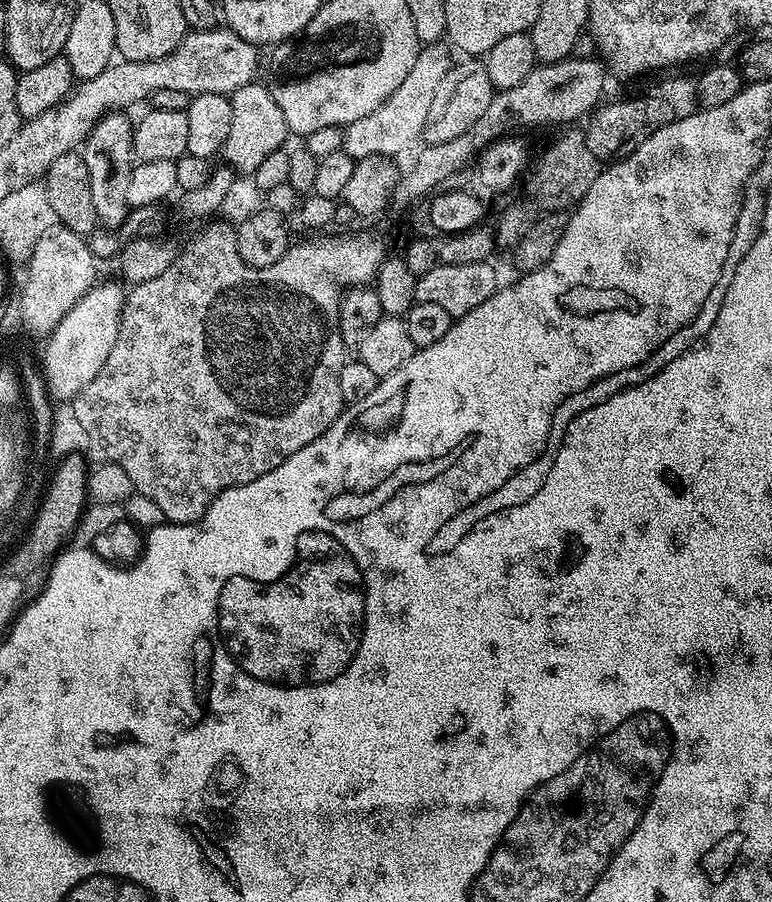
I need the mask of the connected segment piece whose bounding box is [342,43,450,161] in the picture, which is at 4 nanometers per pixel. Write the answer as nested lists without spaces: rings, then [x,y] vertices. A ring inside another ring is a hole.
[[[443,43],[421,47],[418,62],[414,62],[402,86],[398,86],[398,90],[394,90],[394,94],[390,94],[390,98],[386,98],[386,102],[378,106],[378,110],[366,114],[366,118],[358,118],[358,122],[350,122],[344,128],[343,152],[350,154],[355,161],[366,158],[367,155],[396,158],[399,157],[399,152],[406,151],[416,139],[419,141],[423,137],[434,90],[441,84],[450,67],[449,49],[444,47]]]

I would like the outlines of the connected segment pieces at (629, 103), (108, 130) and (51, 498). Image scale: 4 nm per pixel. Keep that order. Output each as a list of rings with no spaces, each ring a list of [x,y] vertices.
[[[655,94],[636,96],[633,100],[616,100],[613,104],[604,102],[587,117],[586,139],[597,160],[624,160],[630,154],[634,154],[634,150],[638,150],[638,146],[642,146],[642,142],[646,142],[650,134],[654,134],[662,126],[670,126],[670,122],[677,118],[676,110],[670,106],[670,102],[666,102],[665,97]]]
[[[114,110],[105,113],[91,128],[84,141],[80,153],[86,168],[90,173],[90,194],[93,195],[93,205],[96,219],[101,227],[109,230],[119,229],[130,211],[127,203],[127,192],[130,174],[136,163],[133,150],[133,121],[128,120],[125,113]]]
[[[72,452],[69,456],[59,457],[56,469],[48,480],[48,489],[44,492],[44,501],[40,504],[31,525],[36,527],[36,536],[32,537],[32,544],[12,560],[12,572],[28,572],[28,568],[36,568],[40,560],[47,556],[53,559],[69,543],[70,537],[75,533],[76,526],[83,516],[88,498],[88,474],[90,464],[79,452]]]

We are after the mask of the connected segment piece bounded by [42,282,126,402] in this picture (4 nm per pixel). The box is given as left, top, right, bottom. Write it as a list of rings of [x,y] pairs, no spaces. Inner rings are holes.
[[[97,283],[66,314],[66,318],[54,330],[50,347],[43,353],[42,371],[49,393],[57,401],[67,402],[82,389],[94,382],[98,370],[102,370],[120,329],[120,315],[124,309],[125,289],[116,284]]]

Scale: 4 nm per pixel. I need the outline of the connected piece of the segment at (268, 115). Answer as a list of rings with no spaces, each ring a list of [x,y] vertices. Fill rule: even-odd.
[[[253,82],[240,87],[230,94],[229,100],[233,111],[233,121],[230,124],[230,132],[227,134],[227,140],[224,143],[222,156],[239,175],[251,176],[267,155],[279,151],[285,145],[283,143],[286,138],[289,139],[290,133],[286,126],[286,118],[284,118],[278,104],[274,102],[271,89],[267,85],[260,85],[260,82]]]

